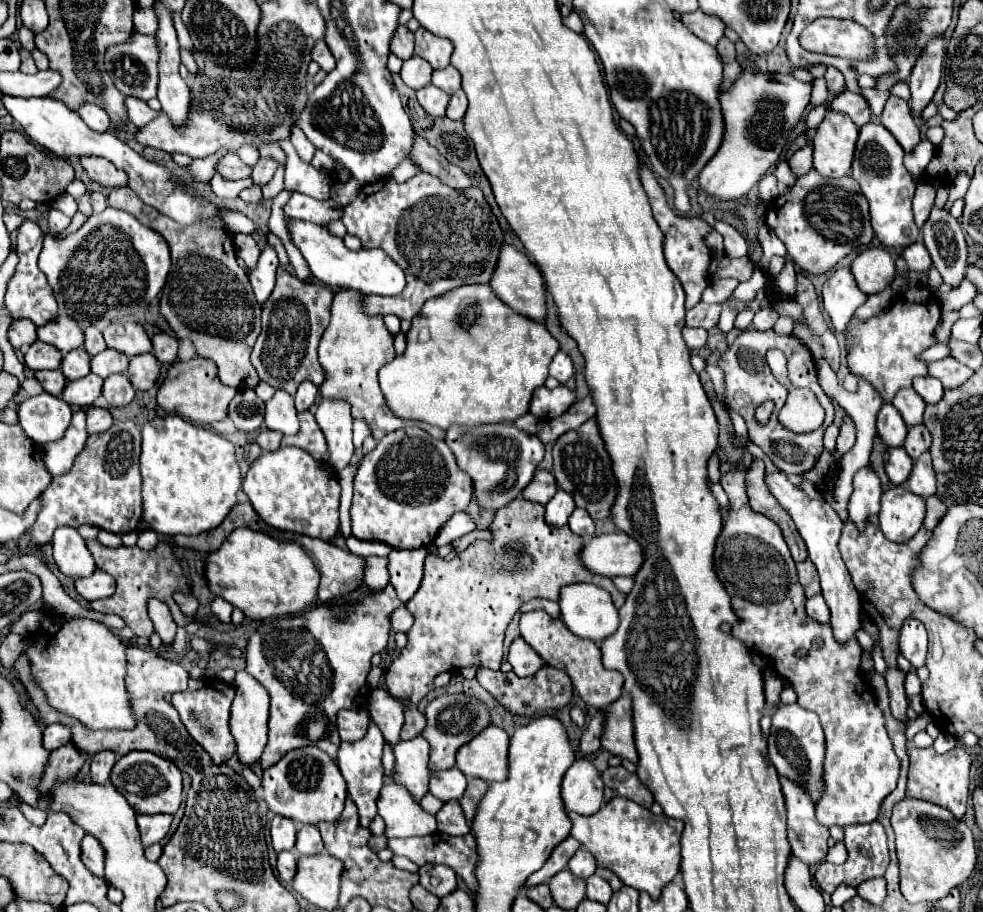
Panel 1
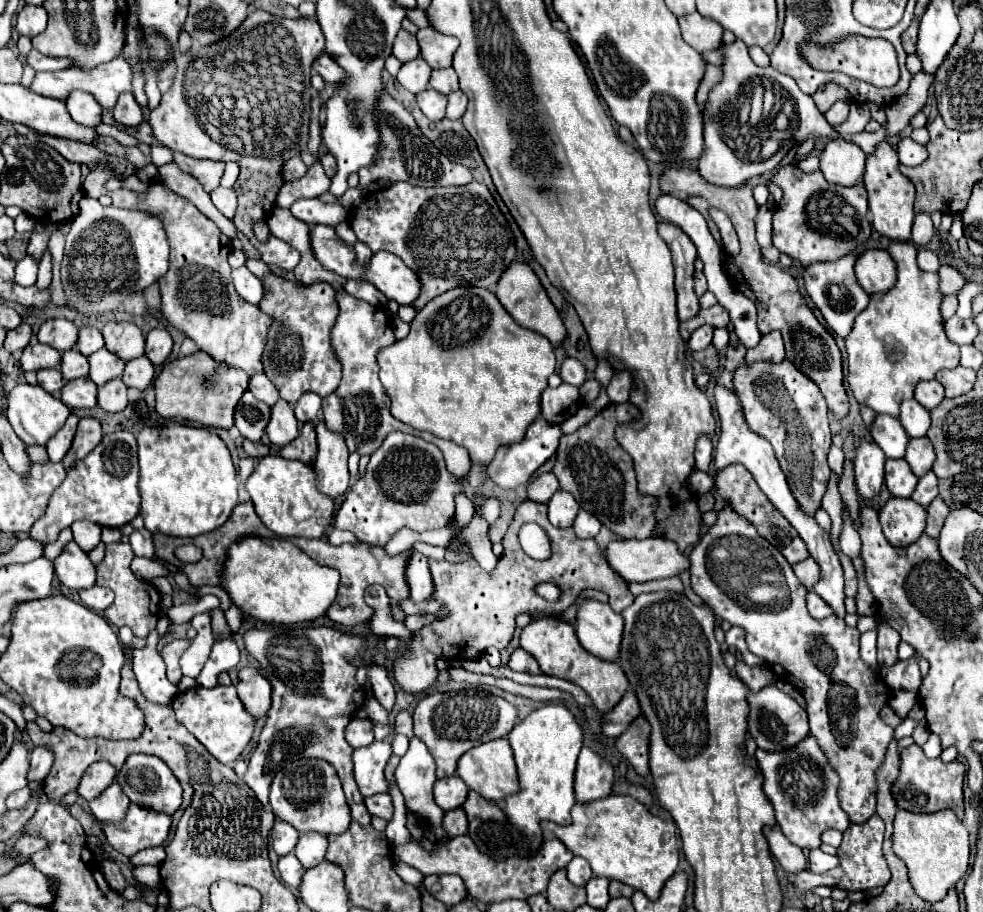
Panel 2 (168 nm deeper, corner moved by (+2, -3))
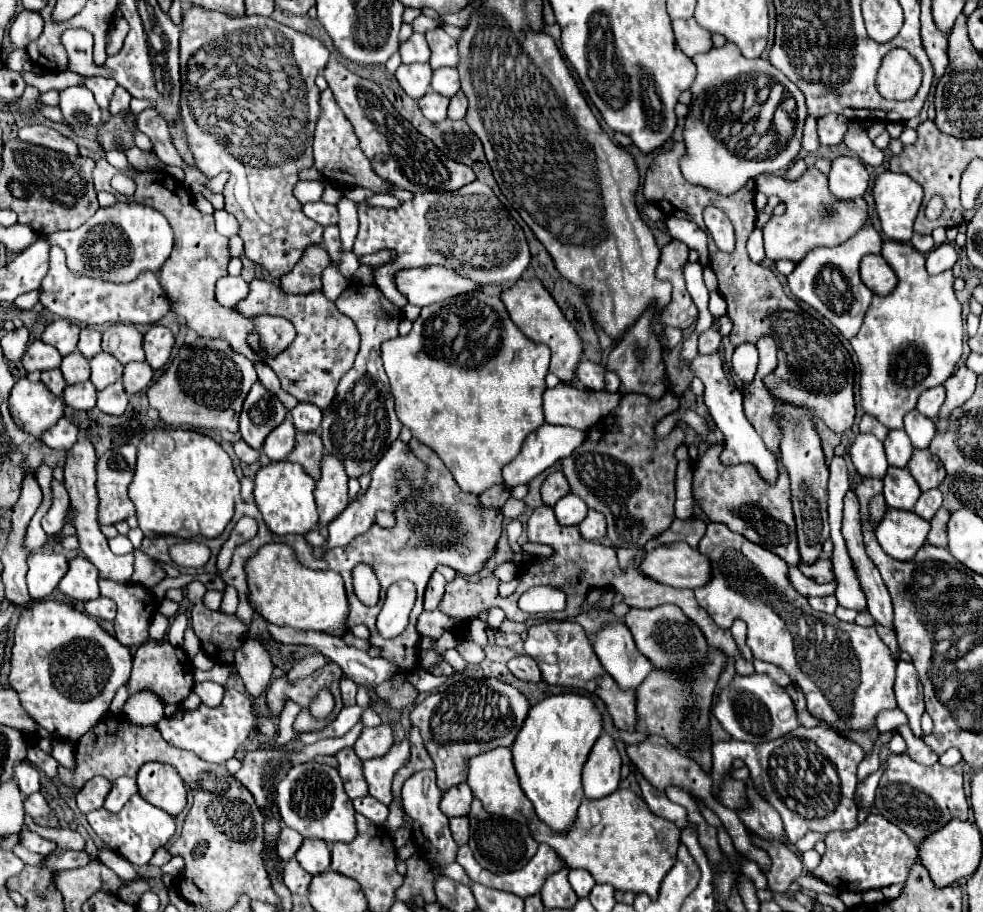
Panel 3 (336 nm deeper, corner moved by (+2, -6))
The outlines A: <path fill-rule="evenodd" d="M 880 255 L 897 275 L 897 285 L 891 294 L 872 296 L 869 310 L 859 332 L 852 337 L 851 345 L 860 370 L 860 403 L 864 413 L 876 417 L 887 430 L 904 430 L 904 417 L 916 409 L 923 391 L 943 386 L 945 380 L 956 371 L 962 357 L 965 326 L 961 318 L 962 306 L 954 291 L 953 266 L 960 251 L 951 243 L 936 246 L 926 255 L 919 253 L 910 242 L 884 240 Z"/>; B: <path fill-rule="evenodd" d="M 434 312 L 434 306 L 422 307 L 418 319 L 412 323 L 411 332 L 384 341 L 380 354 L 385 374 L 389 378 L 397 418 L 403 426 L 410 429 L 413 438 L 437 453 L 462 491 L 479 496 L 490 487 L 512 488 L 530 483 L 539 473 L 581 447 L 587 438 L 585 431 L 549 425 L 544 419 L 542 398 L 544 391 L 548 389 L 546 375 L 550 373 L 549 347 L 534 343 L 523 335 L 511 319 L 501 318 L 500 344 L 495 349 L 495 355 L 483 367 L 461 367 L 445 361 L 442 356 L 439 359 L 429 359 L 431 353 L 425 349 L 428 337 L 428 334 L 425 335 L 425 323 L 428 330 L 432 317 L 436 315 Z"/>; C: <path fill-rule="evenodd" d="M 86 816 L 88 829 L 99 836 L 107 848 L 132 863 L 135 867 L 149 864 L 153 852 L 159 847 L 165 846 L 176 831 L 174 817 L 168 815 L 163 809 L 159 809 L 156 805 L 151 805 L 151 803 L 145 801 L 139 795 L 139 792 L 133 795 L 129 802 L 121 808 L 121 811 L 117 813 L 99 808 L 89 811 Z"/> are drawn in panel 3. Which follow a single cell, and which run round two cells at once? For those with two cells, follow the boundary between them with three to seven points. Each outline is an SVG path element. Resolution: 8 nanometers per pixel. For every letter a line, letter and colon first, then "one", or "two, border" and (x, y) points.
A: two, border (926, 256), (925, 268), (931, 274), (948, 269), (951, 270)
B: two, border (545, 421), (524, 439), (520, 451), (501, 470), (504, 485)
C: one

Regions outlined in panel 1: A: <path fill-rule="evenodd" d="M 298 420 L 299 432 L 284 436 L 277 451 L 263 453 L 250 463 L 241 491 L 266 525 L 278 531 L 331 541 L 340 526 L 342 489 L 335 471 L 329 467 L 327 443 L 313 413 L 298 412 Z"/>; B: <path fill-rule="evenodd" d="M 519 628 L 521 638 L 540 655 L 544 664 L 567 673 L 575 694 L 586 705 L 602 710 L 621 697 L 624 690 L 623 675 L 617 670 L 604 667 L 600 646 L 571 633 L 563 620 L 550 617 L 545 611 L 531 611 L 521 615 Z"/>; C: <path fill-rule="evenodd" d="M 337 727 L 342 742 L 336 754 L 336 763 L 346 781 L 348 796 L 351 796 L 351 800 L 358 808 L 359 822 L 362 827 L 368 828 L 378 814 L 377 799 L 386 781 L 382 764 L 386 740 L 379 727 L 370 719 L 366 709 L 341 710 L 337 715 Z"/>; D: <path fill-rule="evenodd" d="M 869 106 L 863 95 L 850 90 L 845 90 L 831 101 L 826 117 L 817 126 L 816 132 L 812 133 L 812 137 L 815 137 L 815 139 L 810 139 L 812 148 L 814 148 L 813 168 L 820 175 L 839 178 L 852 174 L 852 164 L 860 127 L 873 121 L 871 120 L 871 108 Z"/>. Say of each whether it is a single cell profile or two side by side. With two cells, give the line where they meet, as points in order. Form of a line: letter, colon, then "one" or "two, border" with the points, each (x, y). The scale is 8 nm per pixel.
A: two, border (280, 447), (290, 445), (302, 448), (317, 460), (327, 463)
B: one
C: two, border (371, 721), (366, 733), (359, 740), (342, 742)
D: two, border (829, 109), (843, 112), (859, 127)

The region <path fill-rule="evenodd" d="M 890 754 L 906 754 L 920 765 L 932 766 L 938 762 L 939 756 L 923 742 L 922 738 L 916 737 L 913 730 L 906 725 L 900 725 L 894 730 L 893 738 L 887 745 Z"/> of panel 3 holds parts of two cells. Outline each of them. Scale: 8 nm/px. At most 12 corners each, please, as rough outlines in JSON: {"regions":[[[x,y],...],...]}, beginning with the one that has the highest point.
{"regions":[[[900,725],[894,734],[901,735],[909,755],[920,765],[932,766],[939,756],[916,737],[913,730]],[[894,734],[887,745],[890,754],[906,754],[907,744]]]}

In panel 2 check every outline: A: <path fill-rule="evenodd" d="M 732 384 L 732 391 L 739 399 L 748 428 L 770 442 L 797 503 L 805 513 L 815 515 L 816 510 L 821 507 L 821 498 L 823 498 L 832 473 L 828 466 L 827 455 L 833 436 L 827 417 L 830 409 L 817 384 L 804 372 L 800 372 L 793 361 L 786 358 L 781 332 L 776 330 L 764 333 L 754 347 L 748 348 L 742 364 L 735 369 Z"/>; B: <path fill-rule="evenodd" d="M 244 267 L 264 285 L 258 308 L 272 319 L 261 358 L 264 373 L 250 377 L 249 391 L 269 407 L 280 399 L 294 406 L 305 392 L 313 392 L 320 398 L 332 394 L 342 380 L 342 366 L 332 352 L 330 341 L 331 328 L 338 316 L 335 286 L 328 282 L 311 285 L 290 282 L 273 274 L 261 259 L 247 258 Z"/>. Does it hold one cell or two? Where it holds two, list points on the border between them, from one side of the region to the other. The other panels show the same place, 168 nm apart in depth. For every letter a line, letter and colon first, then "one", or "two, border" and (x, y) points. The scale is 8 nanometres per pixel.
A: two, border (785, 357), (778, 361), (757, 359), (748, 362), (743, 359)
B: two, border (264, 372), (266, 378), (277, 390), (280, 398)

